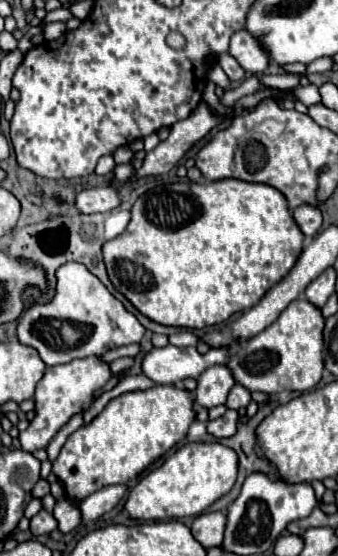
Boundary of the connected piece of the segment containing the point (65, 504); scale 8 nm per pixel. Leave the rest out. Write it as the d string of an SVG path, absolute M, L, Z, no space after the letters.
M69 498L57 500L53 516L57 518L61 532L71 532L71 530L75 530L81 524L79 504L73 504L73 500L69 500Z

